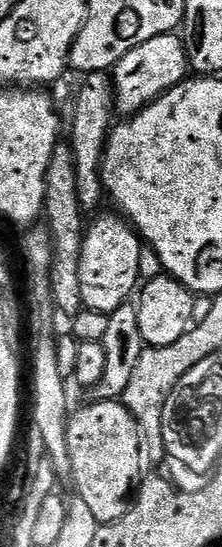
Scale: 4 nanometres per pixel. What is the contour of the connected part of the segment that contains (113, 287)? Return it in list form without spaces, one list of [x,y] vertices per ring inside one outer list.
[[[99,217],[95,218],[97,221],[92,226],[87,226],[81,243],[81,299],[83,308],[111,315],[137,292],[138,282],[141,280],[142,242],[123,220],[120,222],[112,217]]]

